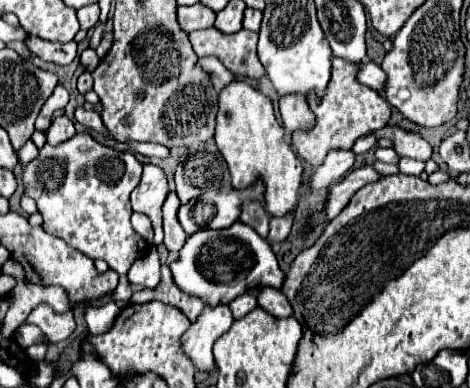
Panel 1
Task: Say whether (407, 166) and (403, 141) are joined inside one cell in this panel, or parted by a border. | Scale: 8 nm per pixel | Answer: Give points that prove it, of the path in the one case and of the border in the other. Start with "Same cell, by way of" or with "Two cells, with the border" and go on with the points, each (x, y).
Two cells, with the border (401, 157), (421, 160), (426, 163)

